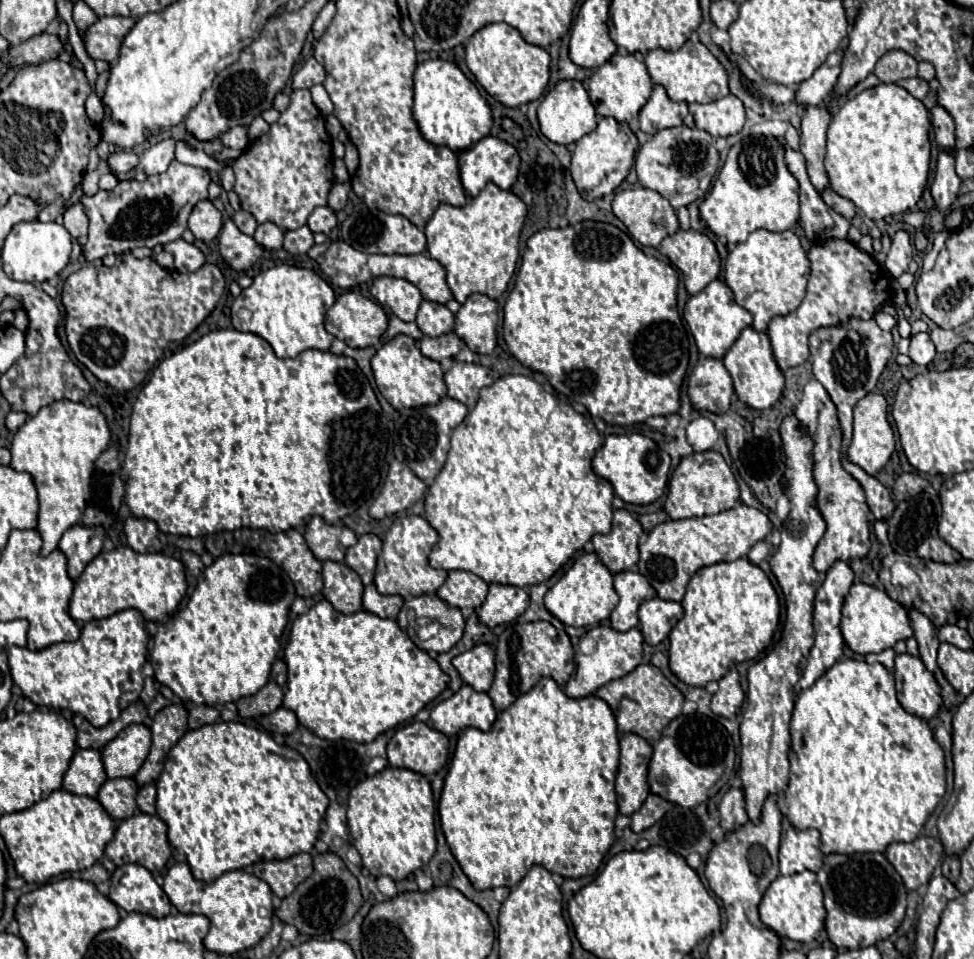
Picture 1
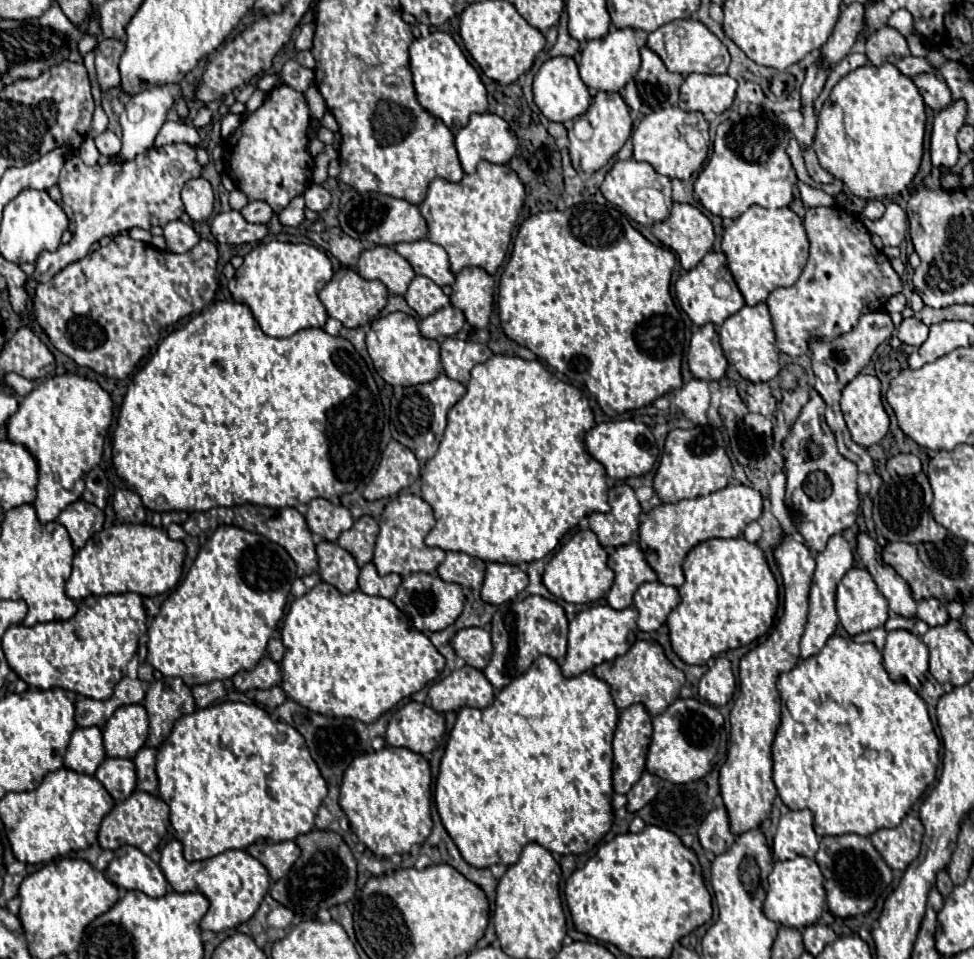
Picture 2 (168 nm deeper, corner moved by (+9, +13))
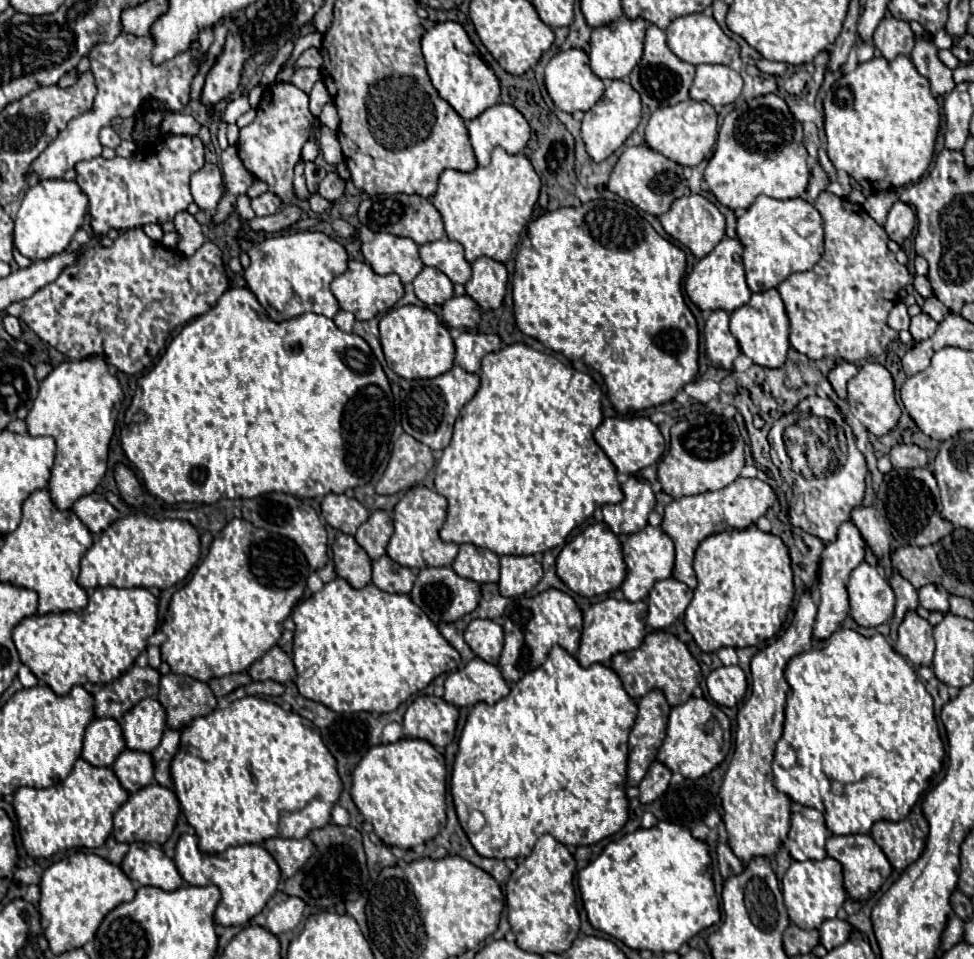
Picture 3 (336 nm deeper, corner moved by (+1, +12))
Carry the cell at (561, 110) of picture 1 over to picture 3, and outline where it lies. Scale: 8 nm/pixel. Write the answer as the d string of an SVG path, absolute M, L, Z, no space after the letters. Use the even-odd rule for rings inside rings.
M562 50L558 52L546 66L546 76L544 76L546 90L556 104L558 110L574 114L574 112L588 112L604 94L604 82L592 74L590 64L588 64L588 54L584 50Z

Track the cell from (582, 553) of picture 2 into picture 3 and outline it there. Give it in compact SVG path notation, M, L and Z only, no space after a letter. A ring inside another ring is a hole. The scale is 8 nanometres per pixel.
M604 522L590 524L562 548L556 558L556 574L572 592L584 598L594 598L610 590L618 590L626 576L626 564L618 536Z

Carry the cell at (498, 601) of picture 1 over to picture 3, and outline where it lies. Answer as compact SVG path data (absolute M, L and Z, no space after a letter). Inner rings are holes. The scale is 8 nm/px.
M502 556L500 558L500 594L506 598L522 596L542 578L542 566L534 556Z

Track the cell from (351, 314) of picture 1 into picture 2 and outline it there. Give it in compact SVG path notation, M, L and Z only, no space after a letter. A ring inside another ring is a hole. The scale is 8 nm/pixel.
M350 267L338 269L334 273L332 281L320 291L320 301L324 303L328 315L334 317L334 319L338 319L338 321L342 321L342 325L348 327L348 329L362 327L362 325L368 325L370 321L374 321L380 315L380 311L384 309L386 299L388 299L388 289L384 287L384 283L380 283L378 279L376 281L362 279Z

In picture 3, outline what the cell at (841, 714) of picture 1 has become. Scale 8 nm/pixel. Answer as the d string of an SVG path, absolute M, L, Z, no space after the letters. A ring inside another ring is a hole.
M838 628L828 640L816 642L810 652L794 656L784 670L784 678L790 684L790 692L788 692L788 702L786 702L784 732L776 744L776 754L774 754L774 766L772 766L774 768L774 786L780 792L784 792L786 796L790 796L794 802L820 810L824 814L826 826L832 834L870 834L876 820L898 822L898 820L906 818L910 808L922 796L922 792L938 776L938 772L942 768L942 760L944 760L944 744L940 740L938 724L934 718L932 696L926 692L922 680L916 676L910 662L904 660L904 656L896 654L892 650L892 646L886 642L886 638L880 634L876 634L872 638L864 638L854 630Z

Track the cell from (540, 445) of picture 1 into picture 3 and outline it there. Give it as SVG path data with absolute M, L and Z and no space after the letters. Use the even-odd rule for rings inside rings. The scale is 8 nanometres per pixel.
M512 344L506 346L500 352L488 354L482 360L480 370L480 388L476 396L460 410L456 424L454 424L454 436L452 442L444 448L442 458L438 460L434 472L434 486L440 496L448 500L448 518L440 530L440 538L444 542L454 542L454 544L474 544L478 548L488 548L498 556L532 556L532 554L544 554L556 546L562 546L566 542L568 532L572 532L576 526L586 522L596 508L602 508L604 504L620 504L622 500L622 490L620 484L616 482L616 468L608 460L608 456L602 452L602 448L594 442L594 430L602 424L602 390L600 386L584 372L578 372L574 368L564 366L558 358L548 356L544 352L532 350L524 344Z

